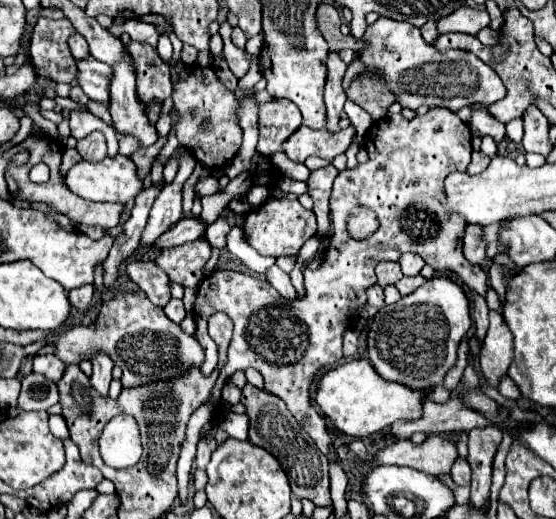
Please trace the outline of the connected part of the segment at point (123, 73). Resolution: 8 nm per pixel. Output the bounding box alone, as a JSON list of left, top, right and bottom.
[109,62,157,148]

